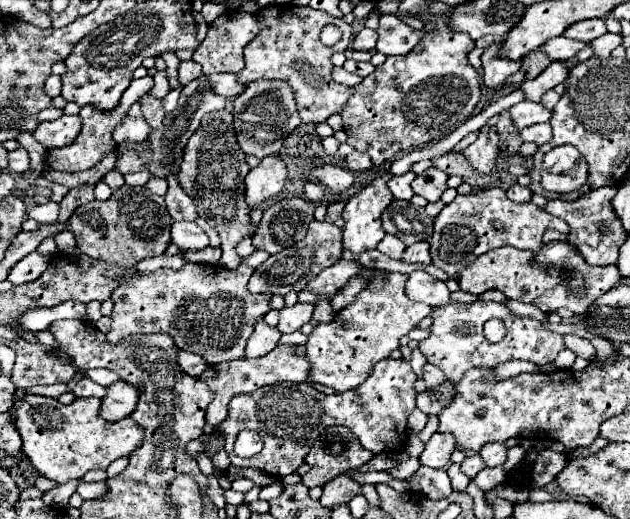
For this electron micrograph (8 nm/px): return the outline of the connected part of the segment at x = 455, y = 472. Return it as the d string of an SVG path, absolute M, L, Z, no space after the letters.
M452 463L446 473L450 475L450 481L452 481L452 489L454 489L454 491L466 491L470 479L460 471L460 465L458 465L458 463Z

